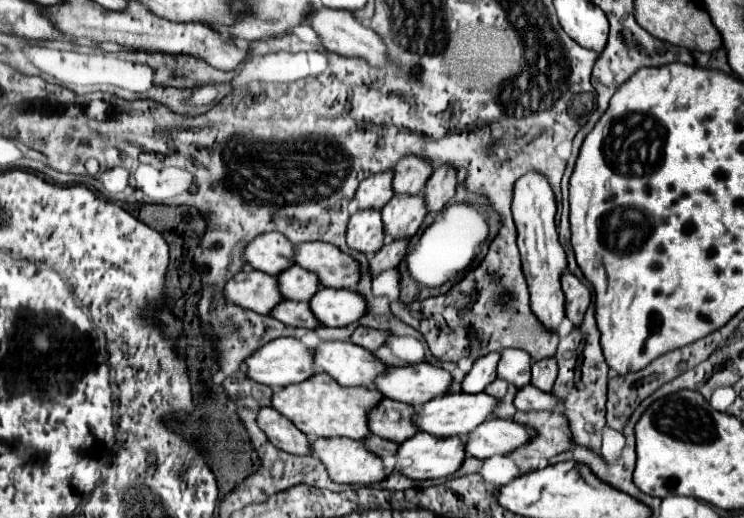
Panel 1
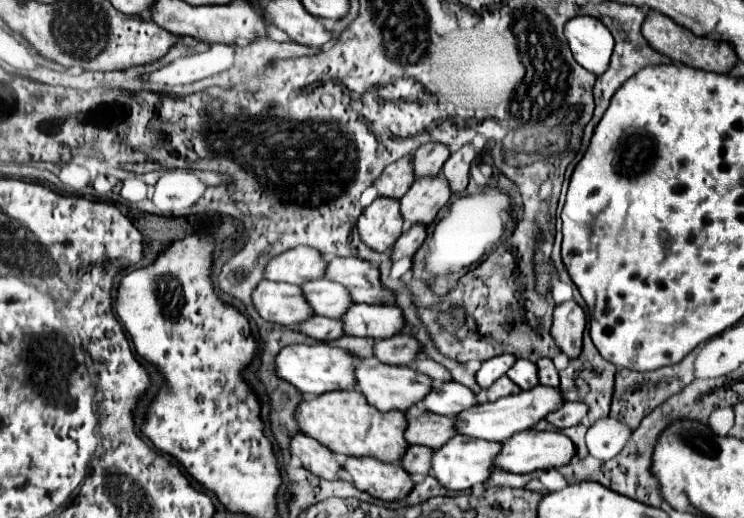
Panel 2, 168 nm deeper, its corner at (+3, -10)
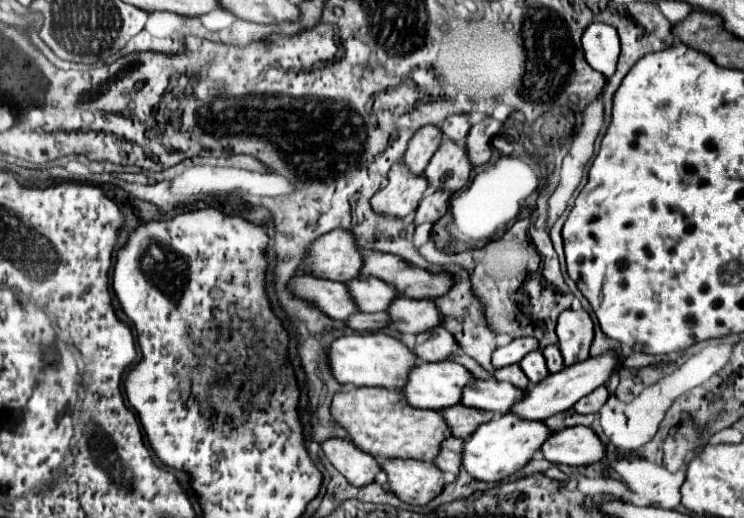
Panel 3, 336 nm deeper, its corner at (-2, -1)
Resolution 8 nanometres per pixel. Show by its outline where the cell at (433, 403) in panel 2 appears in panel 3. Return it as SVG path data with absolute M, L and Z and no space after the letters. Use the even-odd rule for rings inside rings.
M475 380L463 390L463 404L481 408L481 410L491 410L499 414L507 414L509 406L521 398L525 390L509 384L509 382L499 382L499 380Z

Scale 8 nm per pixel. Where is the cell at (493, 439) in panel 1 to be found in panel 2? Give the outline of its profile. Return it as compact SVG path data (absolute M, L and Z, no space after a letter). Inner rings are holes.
M532 429L532 431L520 431L520 433L508 437L502 443L502 449L494 459L494 467L510 471L510 473L532 473L538 469L552 469L552 467L566 465L572 457L574 457L574 445L568 437L564 437L558 431L544 433L544 431Z

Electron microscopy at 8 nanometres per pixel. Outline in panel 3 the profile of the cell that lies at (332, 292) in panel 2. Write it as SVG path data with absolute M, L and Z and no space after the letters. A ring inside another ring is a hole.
M361 276L361 278L349 280L347 284L361 312L385 312L389 310L389 302L393 302L393 298L399 298L397 290L393 290L387 282L373 276L369 278Z

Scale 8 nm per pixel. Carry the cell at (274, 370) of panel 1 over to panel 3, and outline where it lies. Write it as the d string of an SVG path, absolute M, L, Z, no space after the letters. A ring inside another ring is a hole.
M381 332L343 336L335 340L329 348L331 372L337 378L337 382L345 386L379 386L379 388L401 390L409 376L409 370L417 362L419 358L413 354L413 350L409 350L407 344Z

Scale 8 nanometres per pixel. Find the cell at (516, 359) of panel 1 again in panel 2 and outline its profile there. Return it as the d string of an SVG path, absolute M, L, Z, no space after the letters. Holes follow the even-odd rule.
M518 359L506 373L520 389L532 389L538 385L538 373L536 365L528 359Z

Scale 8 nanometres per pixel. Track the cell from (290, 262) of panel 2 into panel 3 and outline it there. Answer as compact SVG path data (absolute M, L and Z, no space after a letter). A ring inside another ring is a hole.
M337 228L309 246L305 262L309 262L309 272L315 276L347 282L361 276L363 256L357 250L357 236L353 230Z

